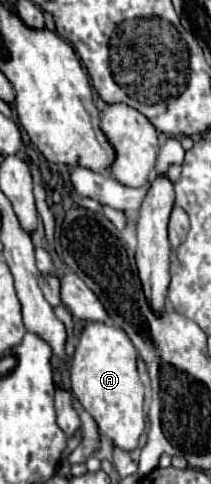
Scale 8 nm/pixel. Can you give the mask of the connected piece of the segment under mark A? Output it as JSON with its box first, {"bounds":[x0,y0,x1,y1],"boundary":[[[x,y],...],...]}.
{"bounds":[71,323,145,451],"boundary":[[[87,323],[71,361],[71,385],[73,395],[97,421],[101,433],[111,437],[117,447],[133,451],[145,429],[145,413],[143,383],[137,373],[137,349],[125,331],[105,323]]]}

